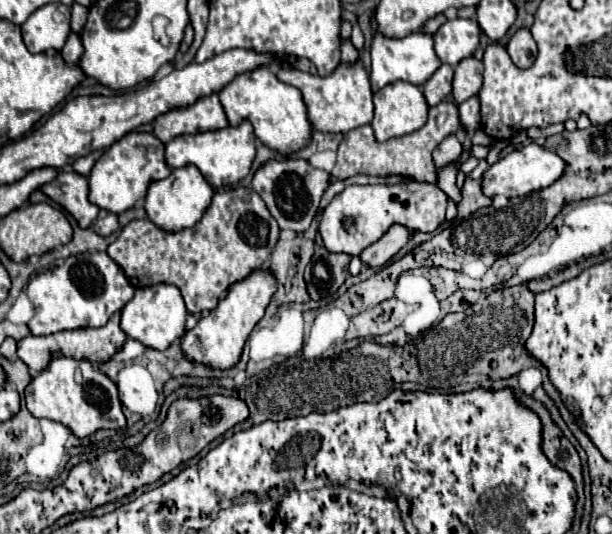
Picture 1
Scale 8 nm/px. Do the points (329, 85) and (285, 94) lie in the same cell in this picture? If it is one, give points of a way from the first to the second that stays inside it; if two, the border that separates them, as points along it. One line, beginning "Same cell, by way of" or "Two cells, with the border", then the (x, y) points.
Two cells, with the border (275, 70), (278, 80), (291, 84), (302, 92), (310, 122), (314, 125), (315, 131)

